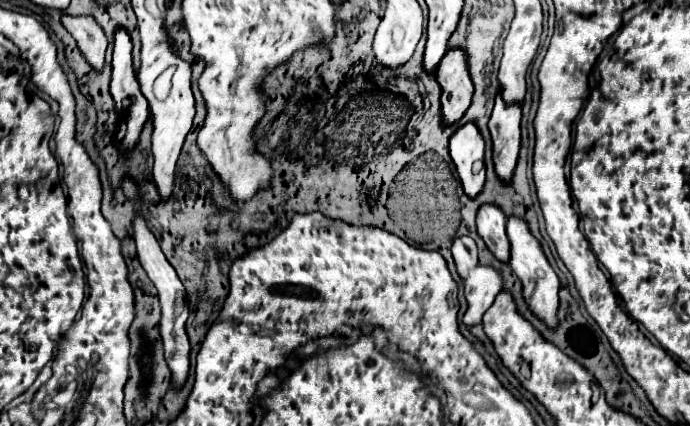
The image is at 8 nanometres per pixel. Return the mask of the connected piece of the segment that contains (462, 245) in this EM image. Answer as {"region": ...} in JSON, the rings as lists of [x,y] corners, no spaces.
{"region":[[[456,237],[454,245],[452,245],[452,257],[454,257],[454,263],[456,263],[458,275],[464,273],[464,263],[470,263],[470,265],[478,263],[476,243],[470,237]]]}

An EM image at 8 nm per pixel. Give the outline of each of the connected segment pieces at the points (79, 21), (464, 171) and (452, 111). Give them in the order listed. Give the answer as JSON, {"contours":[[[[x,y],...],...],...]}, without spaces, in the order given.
{"contours":[[[[64,13],[62,23],[70,31],[70,35],[76,39],[78,49],[82,57],[86,59],[86,63],[92,69],[100,71],[104,67],[104,53],[106,53],[108,41],[100,25],[94,21],[94,17],[86,17],[86,15],[70,17]]],[[[474,123],[462,125],[450,137],[450,157],[464,195],[474,199],[484,187],[484,139]]],[[[448,49],[436,71],[436,81],[442,87],[440,115],[442,125],[454,125],[470,107],[472,81],[466,65],[466,53],[462,49]]]]}

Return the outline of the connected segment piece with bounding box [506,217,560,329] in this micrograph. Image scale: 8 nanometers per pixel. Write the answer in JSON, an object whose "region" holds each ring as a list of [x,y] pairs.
{"region":[[[510,217],[508,225],[508,239],[512,245],[512,255],[510,255],[510,267],[516,273],[516,277],[522,281],[522,297],[528,303],[530,311],[540,317],[544,321],[544,325],[548,325],[548,329],[556,329],[556,311],[558,311],[558,289],[560,289],[560,279],[554,273],[554,269],[550,267],[546,255],[540,249],[540,243],[532,237],[526,221],[518,219],[518,217]]]}

